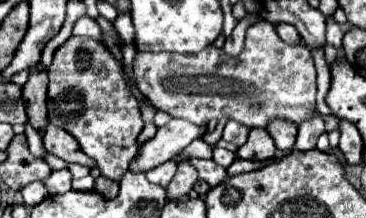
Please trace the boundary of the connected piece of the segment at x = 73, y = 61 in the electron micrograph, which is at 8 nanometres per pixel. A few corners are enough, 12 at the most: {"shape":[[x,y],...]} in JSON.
{"shape":[[70,37],[48,121],[120,181],[144,127],[120,61]]}

